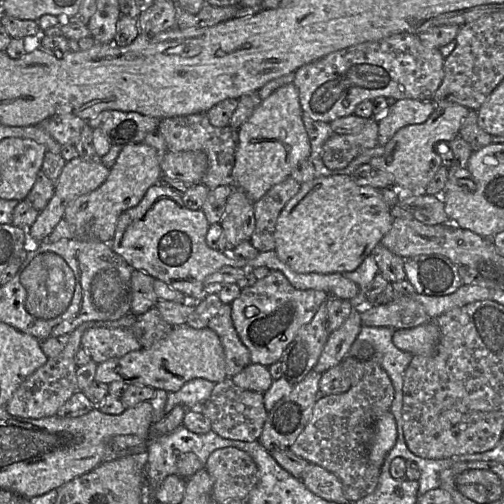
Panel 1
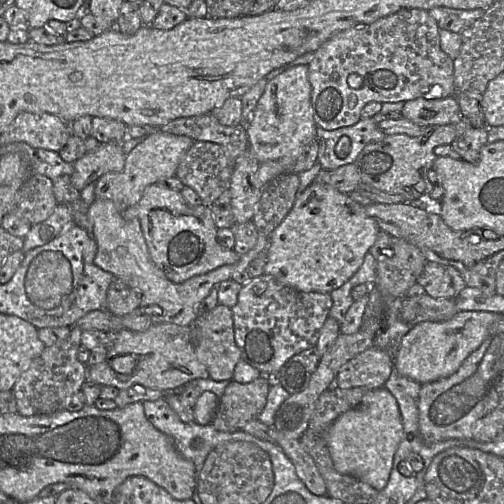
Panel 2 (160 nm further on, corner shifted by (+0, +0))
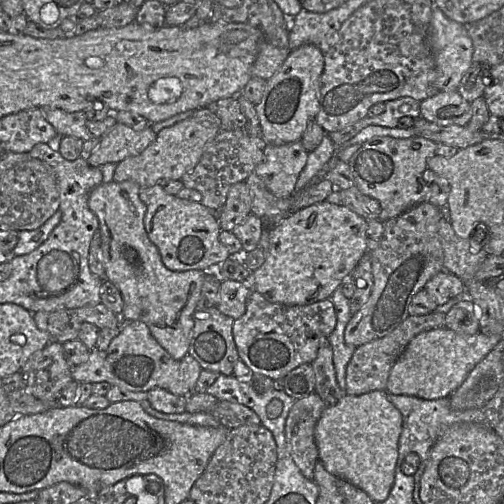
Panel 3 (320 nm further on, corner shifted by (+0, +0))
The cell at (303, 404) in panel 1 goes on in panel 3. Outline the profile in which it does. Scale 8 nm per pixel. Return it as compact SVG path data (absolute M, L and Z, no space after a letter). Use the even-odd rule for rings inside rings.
M426 200L409 208L399 216L384 222L384 232L380 244L375 250L370 251L374 281L372 291L366 304L352 315L346 326L344 339L347 344L357 348L375 339L382 338L409 317L409 307L413 297L425 288L425 284L434 275L444 269L444 253L438 235L438 224L441 217L441 209Z

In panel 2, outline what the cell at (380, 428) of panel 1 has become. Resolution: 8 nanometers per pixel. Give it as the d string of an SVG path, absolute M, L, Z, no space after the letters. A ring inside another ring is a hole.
M385 388L369 390L354 408L341 414L327 432L334 468L383 490L390 478L394 455L403 437L403 423L395 397Z

